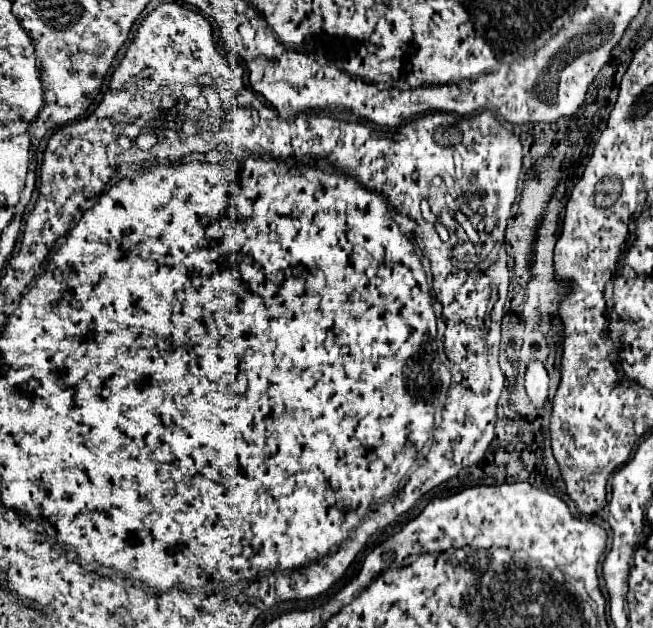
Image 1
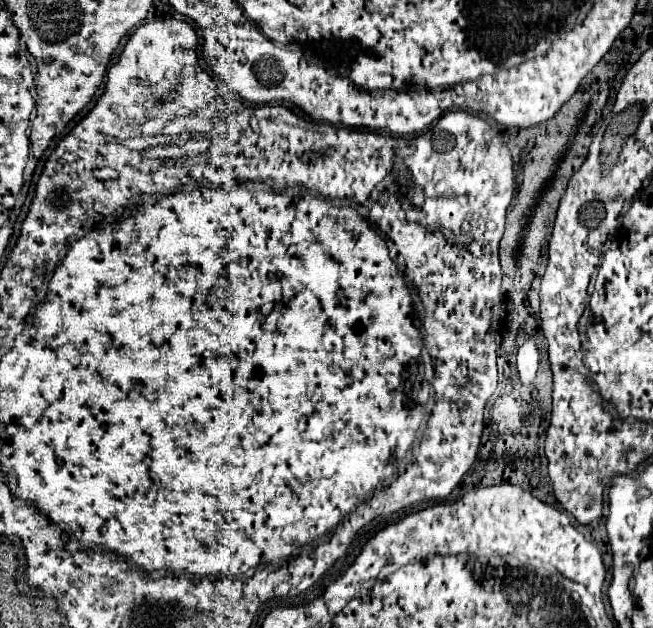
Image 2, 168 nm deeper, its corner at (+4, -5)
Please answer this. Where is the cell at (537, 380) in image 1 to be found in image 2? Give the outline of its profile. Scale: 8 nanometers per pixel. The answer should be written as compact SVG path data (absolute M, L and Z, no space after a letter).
M526 341L518 349L516 359L518 359L518 373L520 373L522 385L532 385L538 369L538 347L534 345L534 341Z

